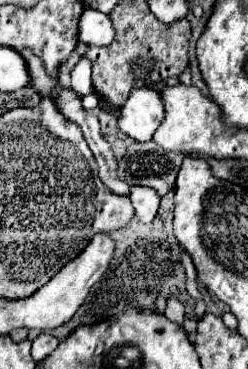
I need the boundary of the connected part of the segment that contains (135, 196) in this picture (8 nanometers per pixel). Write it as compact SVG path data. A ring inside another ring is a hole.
M130 186L130 200L136 210L136 218L142 222L152 222L160 208L160 194L144 186Z

